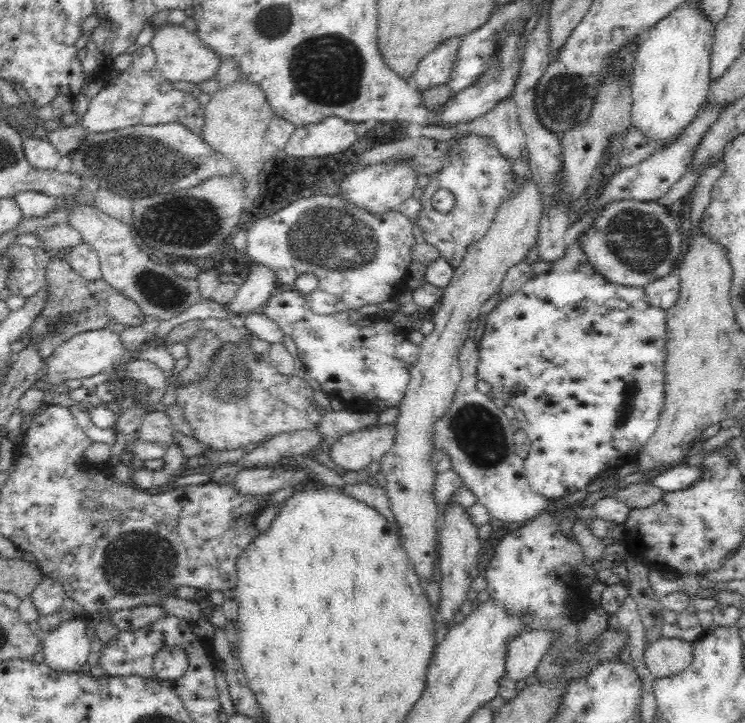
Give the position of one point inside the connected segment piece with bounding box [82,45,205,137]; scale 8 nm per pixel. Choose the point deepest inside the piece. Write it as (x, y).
(138, 95)

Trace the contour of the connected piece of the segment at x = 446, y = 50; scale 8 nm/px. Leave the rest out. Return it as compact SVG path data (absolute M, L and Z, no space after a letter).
M461 36L447 38L439 47L427 53L414 71L414 80L420 92L448 83L454 69Z

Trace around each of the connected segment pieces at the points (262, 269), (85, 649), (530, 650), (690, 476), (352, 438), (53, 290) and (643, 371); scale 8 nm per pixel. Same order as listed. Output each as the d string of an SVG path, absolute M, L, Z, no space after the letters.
M253 263L246 281L229 302L228 310L234 315L258 311L277 290L279 280L273 268Z
M81 619L64 620L54 630L44 633L43 660L55 672L80 672L88 660L91 642L86 635L88 620Z
M555 630L522 631L507 644L506 675L515 682L527 679L535 672L541 658L559 637Z
M680 463L650 476L646 481L664 491L673 491L688 488L701 479L702 475L701 465L690 466L687 463Z
M395 422L366 427L339 436L330 446L329 458L345 470L367 469L371 462L380 461L393 445Z
M67 247L55 252L54 258L47 264L47 299L44 308L41 308L40 314L33 320L30 333L40 339L56 337L64 341L80 332L104 328L110 322L125 324L127 327L143 324L146 316L131 298L126 298L102 278L89 281L72 270L65 260L69 250L70 247Z
M710 103L708 106L703 106L696 119L690 123L690 126L684 132L670 143L666 148L656 151L652 156L648 156L646 160L642 160L640 164L623 168L608 182L608 186L604 188L604 192L600 194L600 198L594 200L594 206L586 206L584 208L585 219L577 224L573 224L567 228L569 247L565 255L558 259L552 267L543 274L530 277L523 285L522 288L513 292L510 296L503 298L497 302L493 310L485 317L485 330L479 346L479 361L477 364L476 376L479 380L488 382L491 386L491 392L495 398L501 398L505 404L514 408L516 411L516 419L525 431L529 438L530 448L528 456L523 459L523 467L525 468L528 482L531 489L547 499L558 499L567 494L576 492L576 490L584 490L584 488L593 482L600 479L607 473L614 473L618 468L632 463L636 458L636 454L646 444L646 441L656 432L660 410L664 406L664 374L665 374L665 358L667 352L667 311L664 309L651 305L648 302L648 297L645 293L645 287L629 287L626 285L616 285L607 281L601 274L596 272L596 269L587 261L585 252L579 247L577 243L578 237L583 235L584 231L593 223L593 218L598 214L598 211L612 202L620 202L620 200L640 200L641 202L658 201L659 198L664 196L678 179L687 172L690 161L692 160L693 152L703 139L704 134L710 130L710 126L714 124L718 116L724 112L724 108L728 105L718 105Z

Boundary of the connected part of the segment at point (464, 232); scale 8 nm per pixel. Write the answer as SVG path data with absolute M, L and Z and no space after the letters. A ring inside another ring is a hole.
M476 134L446 140L449 161L438 172L428 175L428 185L419 199L422 208L415 221L424 231L426 243L435 246L439 256L454 268L462 262L467 248L484 238L496 218L499 206L521 186L520 181L516 181L518 176L512 173L512 159L504 157L491 141ZM439 189L447 189L456 197L454 208L447 213L436 211L432 206L432 196Z

